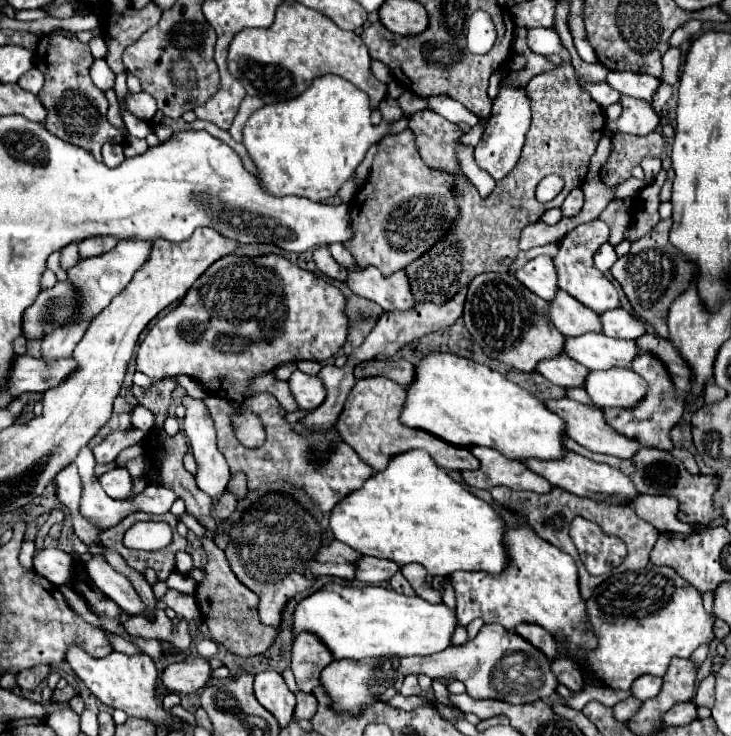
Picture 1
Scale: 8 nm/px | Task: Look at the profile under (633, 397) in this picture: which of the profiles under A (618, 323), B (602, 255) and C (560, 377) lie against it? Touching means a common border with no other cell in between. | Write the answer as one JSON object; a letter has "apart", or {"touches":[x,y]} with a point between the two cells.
{"A":"apart","B":"apart","C":{"touches":[584,378]}}

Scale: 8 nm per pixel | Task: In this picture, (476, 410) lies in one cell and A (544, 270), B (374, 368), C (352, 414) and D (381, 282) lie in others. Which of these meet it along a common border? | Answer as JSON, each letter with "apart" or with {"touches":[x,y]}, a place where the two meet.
{"A":"apart","B":{"touches":[413,376]},"C":{"touches":[424,430]},"D":"apart"}

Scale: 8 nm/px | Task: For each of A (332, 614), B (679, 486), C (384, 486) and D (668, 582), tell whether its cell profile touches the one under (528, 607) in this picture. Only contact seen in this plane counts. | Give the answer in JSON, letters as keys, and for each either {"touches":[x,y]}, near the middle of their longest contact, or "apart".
{"A":{"touches":[456,618]},"B":"apart","C":{"touches":[485,571]},"D":{"touches":[590,631]}}

